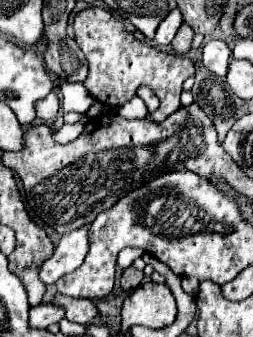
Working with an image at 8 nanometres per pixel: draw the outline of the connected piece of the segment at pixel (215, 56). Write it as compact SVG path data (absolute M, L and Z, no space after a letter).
M212 39L204 45L204 65L218 77L224 77L228 71L228 63L232 57L232 49L218 39Z

